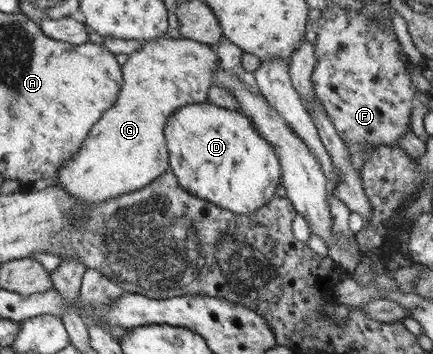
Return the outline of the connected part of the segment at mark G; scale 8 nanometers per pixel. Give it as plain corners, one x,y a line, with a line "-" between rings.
174,34
142,42
138,50
127,57
121,68
122,85
116,101
96,121
82,141
78,153
64,161
56,171
54,185
64,188
82,204
98,204
112,196
139,190
148,185
168,168
168,156
163,128
172,112
179,107
199,104
206,100
206,91
214,85
214,69
219,57
212,45
186,38
174,38

